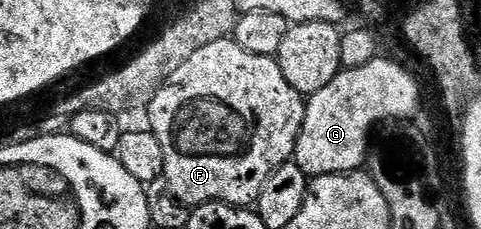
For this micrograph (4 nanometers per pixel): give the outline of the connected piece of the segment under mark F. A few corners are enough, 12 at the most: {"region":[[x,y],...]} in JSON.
{"region":[[200,47],[149,103],[172,195],[250,207],[306,101],[275,58]]}

